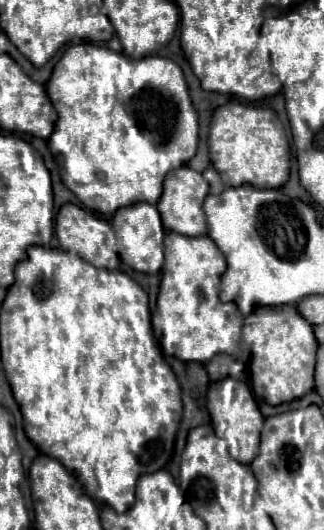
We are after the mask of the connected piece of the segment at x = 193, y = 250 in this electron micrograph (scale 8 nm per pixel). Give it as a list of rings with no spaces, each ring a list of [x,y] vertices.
[[[177,232],[165,234],[165,264],[163,264],[163,278],[159,286],[159,304],[157,312],[161,316],[161,336],[159,344],[165,356],[175,356],[179,360],[193,360],[193,362],[207,362],[215,354],[227,352],[231,356],[239,356],[241,344],[241,326],[243,314],[233,302],[223,304],[219,300],[219,278],[225,272],[225,256],[221,256],[219,248],[213,244],[209,236],[183,236]]]

